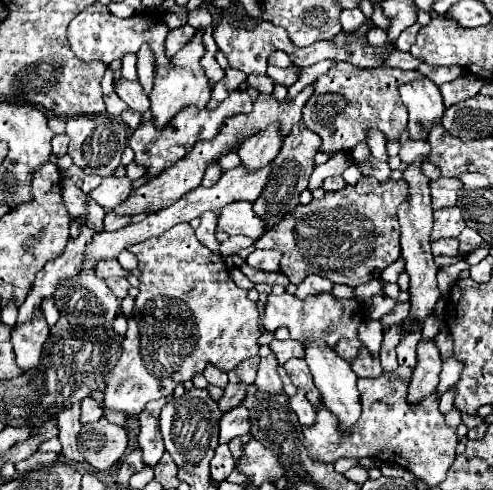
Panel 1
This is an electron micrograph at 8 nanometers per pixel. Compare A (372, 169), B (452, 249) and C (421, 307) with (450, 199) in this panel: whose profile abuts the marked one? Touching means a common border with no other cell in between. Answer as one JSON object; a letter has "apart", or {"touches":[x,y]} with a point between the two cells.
{"A":"apart","B":"apart","C":{"touches":[430,196]}}

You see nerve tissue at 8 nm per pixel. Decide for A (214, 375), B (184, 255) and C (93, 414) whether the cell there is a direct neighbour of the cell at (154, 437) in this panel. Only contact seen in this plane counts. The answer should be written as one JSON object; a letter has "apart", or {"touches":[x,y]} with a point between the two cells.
{"A":"apart","B":{"touches":[149,403]},"C":"apart"}

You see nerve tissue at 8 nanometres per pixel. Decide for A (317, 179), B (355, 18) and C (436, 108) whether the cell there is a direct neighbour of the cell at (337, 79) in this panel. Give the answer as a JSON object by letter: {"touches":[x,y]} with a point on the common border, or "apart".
{"A":{"touches":[340,151]},"B":"apart","C":{"touches":[402,100]}}

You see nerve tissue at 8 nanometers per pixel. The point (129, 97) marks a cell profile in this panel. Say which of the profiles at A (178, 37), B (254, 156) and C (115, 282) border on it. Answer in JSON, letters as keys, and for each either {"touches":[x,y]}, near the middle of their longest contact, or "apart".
{"A":"apart","B":"apart","C":"apart"}

